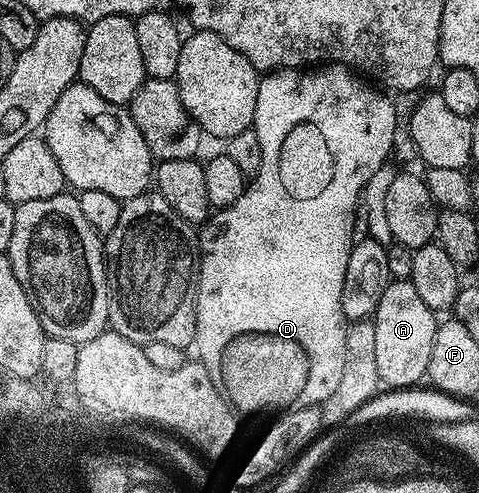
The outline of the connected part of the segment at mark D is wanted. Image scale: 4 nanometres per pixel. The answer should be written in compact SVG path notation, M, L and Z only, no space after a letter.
M326 63L321 67L276 69L267 72L258 82L256 115L252 128L256 131L256 139L260 139L264 163L260 163L260 171L247 184L240 199L236 199L236 203L232 203L227 209L217 210L200 229L198 302L194 336L194 345L196 350L198 349L196 357L208 371L212 383L239 414L270 413L273 409L289 410L301 397L311 397L314 402L326 403L334 396L336 387L340 384L344 372L344 343L348 328L342 316L342 292L344 271L348 271L348 255L356 240L354 212L359 212L362 191L368 179L372 179L372 175L376 175L376 171L380 171L380 167L387 164L388 158L393 154L395 140L400 133L398 113L394 110L393 103L385 96L389 97L373 84L363 80L354 70L333 63Z

